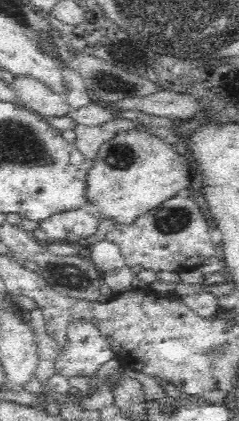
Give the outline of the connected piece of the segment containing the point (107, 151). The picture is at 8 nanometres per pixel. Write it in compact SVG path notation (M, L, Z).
M133 128L115 134L113 138L101 145L99 154L89 169L85 195L87 195L87 201L95 205L102 217L111 218L114 223L127 224L152 208L157 208L160 203L174 197L183 188L189 189L191 180L193 180L191 166L185 156L181 156L171 144L163 142L159 136L155 136L147 130Z

